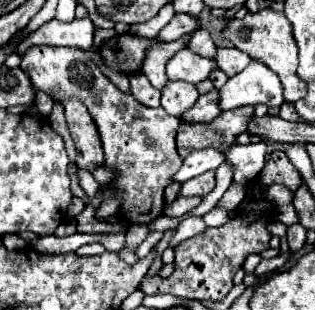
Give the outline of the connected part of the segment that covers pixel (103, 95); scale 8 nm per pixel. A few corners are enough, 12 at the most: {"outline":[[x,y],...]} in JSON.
{"outline":[[33,46],[21,68],[79,98],[117,170],[105,198],[149,224],[183,162],[179,118],[121,92],[79,48]]}

